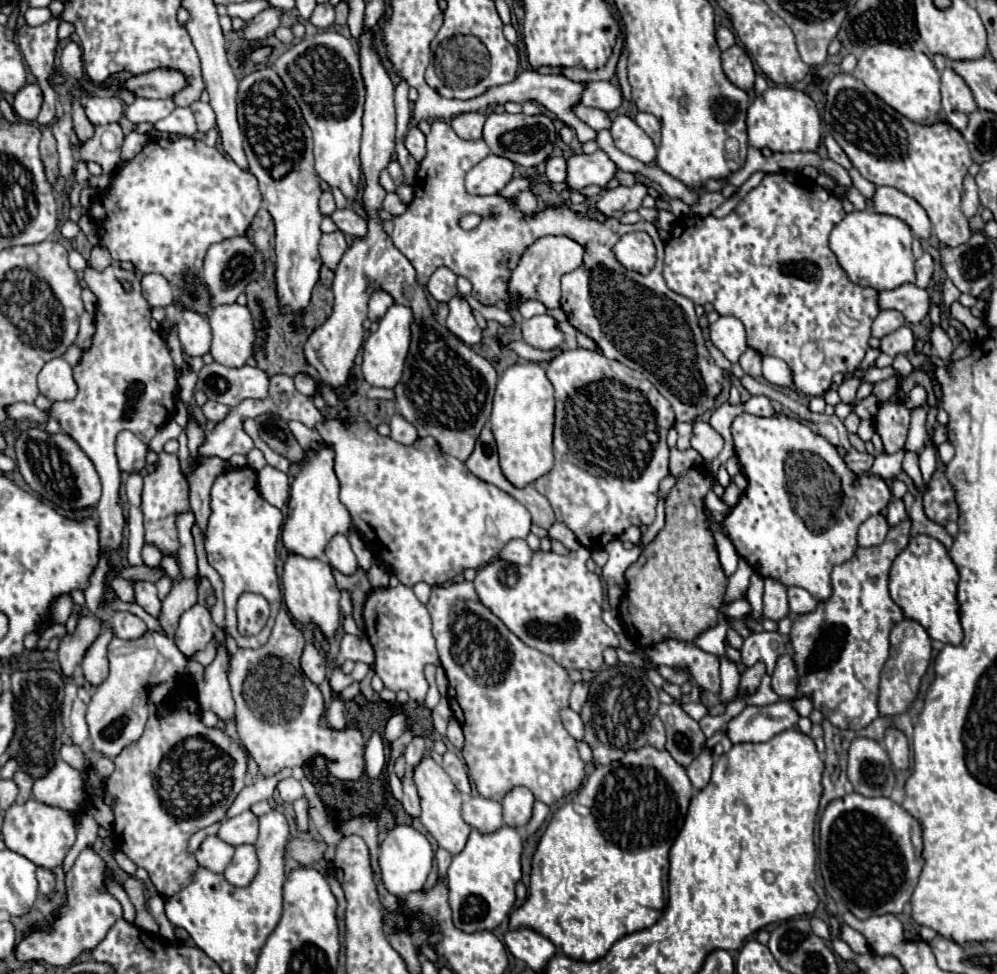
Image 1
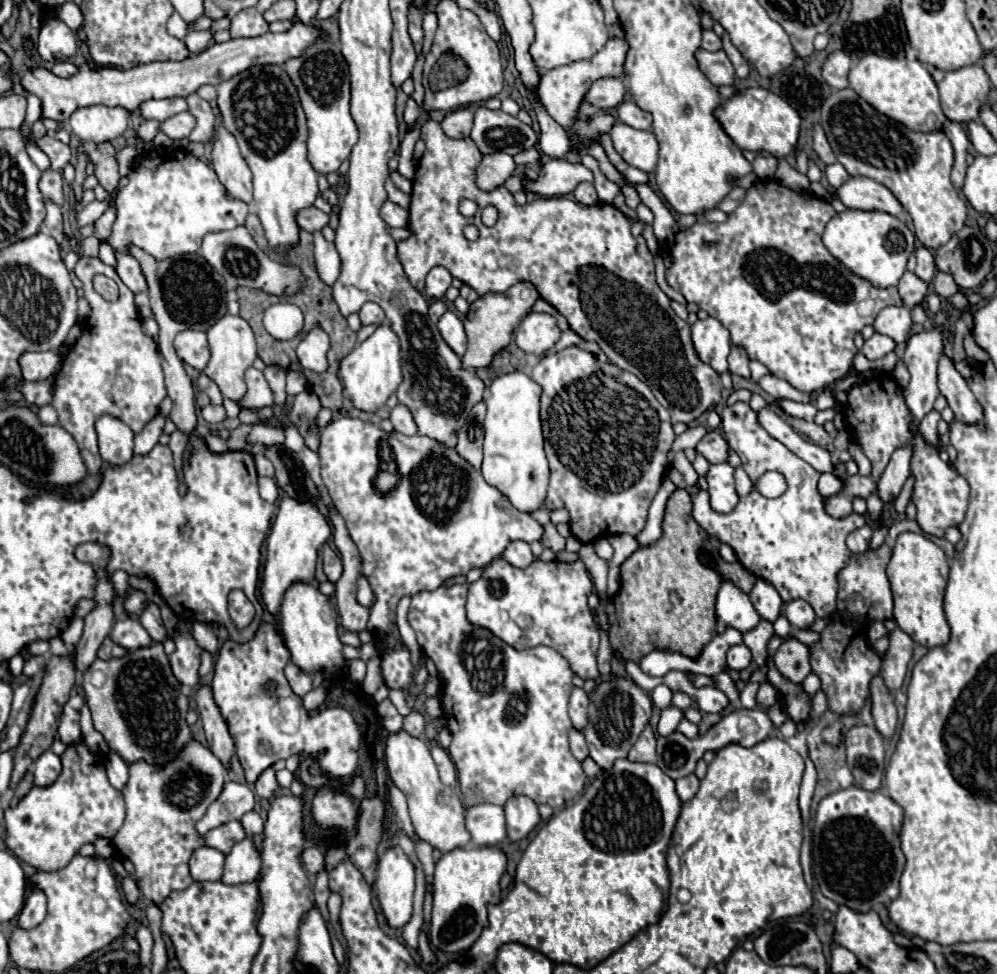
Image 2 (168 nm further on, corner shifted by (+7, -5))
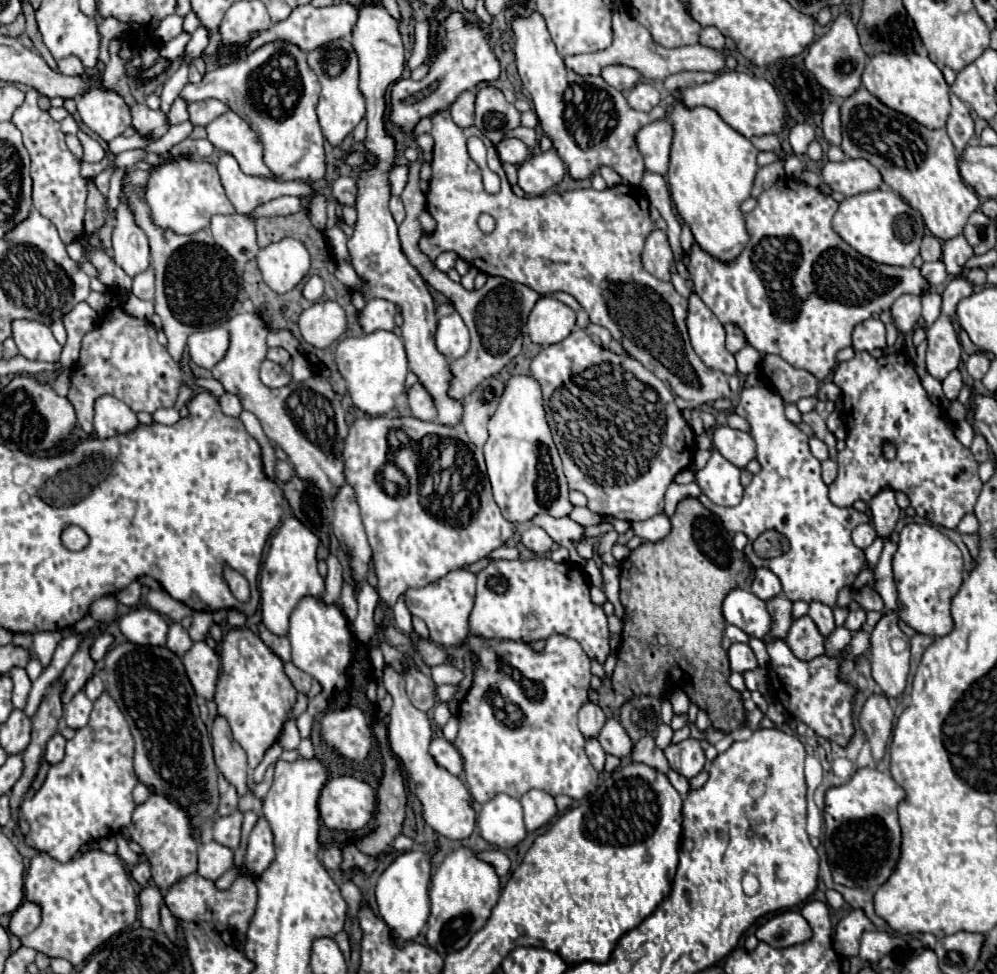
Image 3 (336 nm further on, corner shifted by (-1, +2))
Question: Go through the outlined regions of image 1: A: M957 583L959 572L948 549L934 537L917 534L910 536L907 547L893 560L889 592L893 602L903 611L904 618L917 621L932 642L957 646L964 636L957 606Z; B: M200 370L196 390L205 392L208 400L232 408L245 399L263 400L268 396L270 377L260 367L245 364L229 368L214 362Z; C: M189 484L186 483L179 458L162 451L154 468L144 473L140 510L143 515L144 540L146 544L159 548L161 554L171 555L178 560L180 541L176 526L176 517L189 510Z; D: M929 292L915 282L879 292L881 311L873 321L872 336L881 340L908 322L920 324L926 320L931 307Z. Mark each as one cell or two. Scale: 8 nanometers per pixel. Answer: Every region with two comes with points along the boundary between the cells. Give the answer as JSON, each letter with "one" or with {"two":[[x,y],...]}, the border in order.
{"A":"one","B":"one","C":"one","D":{"two":[[881,310],[883,308],[894,308],[908,321]]}}

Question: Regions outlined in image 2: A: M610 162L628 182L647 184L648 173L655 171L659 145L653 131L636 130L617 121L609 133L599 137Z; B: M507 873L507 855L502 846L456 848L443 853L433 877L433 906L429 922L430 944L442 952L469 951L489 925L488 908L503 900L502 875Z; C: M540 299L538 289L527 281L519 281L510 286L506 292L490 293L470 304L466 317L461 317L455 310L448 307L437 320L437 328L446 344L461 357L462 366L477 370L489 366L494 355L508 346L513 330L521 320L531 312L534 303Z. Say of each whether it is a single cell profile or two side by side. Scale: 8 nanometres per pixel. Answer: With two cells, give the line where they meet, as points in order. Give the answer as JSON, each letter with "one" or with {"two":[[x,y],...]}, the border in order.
{"A":{"two":[[609,133],[611,144],[615,151],[625,161],[647,173]]},"B":"one","C":{"two":[[462,318],[466,335],[466,348],[461,357]]}}

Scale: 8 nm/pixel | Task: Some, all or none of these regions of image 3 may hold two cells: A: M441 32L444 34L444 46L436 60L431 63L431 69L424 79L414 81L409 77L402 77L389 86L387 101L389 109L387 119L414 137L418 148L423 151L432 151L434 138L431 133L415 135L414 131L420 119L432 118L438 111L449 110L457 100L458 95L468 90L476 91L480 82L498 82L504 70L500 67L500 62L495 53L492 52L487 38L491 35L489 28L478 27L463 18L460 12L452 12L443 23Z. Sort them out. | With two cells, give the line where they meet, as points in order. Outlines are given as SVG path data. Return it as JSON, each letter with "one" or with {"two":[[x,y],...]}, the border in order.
{"A":"one"}

